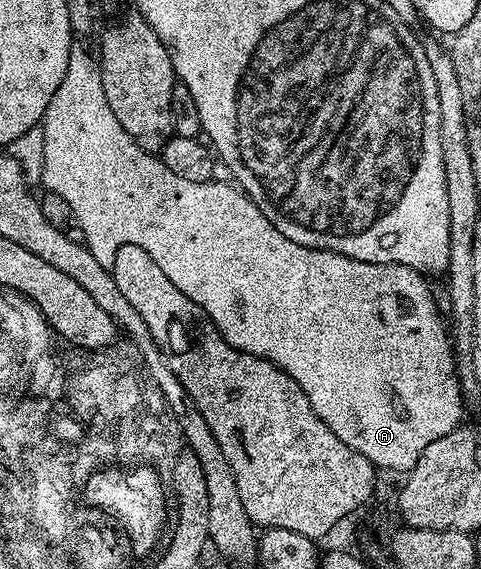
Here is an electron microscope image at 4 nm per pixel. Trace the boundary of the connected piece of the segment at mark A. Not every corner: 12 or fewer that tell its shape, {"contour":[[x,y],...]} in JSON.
{"contour":[[69,60],[41,185],[378,470],[460,426],[426,274],[295,243]]}

